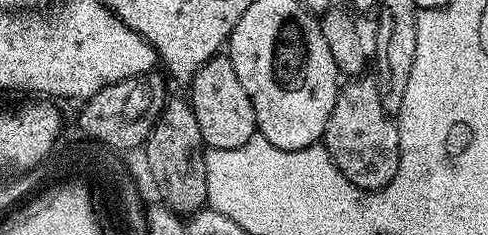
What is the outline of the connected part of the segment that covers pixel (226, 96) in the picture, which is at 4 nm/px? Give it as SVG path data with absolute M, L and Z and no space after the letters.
M218 52L214 58L202 64L193 73L188 86L187 101L195 112L195 120L199 120L201 140L208 149L239 148L258 133L251 96L247 96L247 88L243 88L228 53Z

